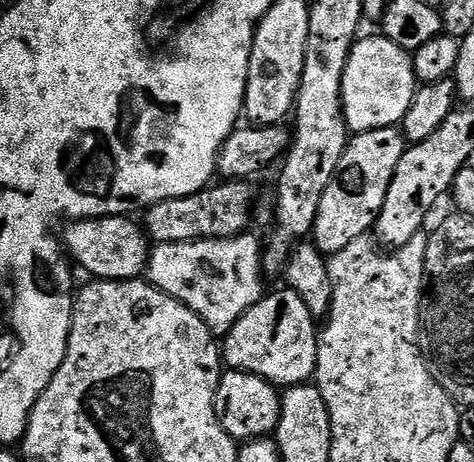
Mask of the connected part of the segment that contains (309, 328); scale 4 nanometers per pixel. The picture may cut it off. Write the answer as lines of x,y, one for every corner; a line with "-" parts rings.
283,287
280,293
268,292
254,307
247,310
246,315
234,325
230,333
226,334
221,345
221,357
226,364
227,361
231,364
228,366
232,370
264,377
276,387
290,387
312,380
317,363
318,346
316,318
312,317
309,307
305,307
301,295
297,295
289,287

